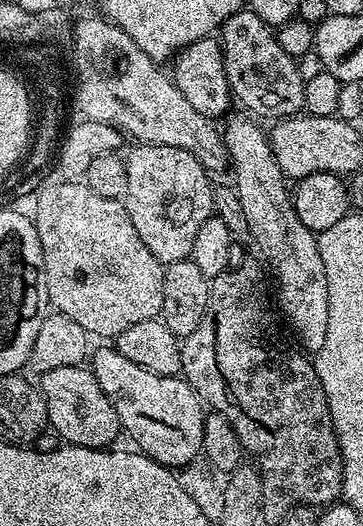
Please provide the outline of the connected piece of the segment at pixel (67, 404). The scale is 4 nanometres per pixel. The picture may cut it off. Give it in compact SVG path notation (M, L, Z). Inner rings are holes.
M60 366L58 370L49 370L42 373L40 380L43 381L38 381L37 387L43 393L45 406L48 407L47 423L51 428L55 427L56 434L63 439L60 441L66 442L68 445L76 444L82 448L106 449L108 446L114 445L111 443L118 436L121 436L117 410L113 410L113 402L109 402L109 398L105 398L105 394L90 367Z

